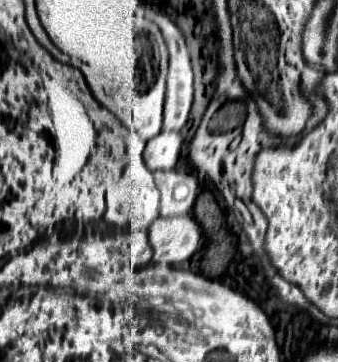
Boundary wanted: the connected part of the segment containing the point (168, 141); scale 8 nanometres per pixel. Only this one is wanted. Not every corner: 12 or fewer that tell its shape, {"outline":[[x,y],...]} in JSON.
{"outline":[[162,131],[146,143],[150,171],[170,171],[180,157],[182,137]]}

